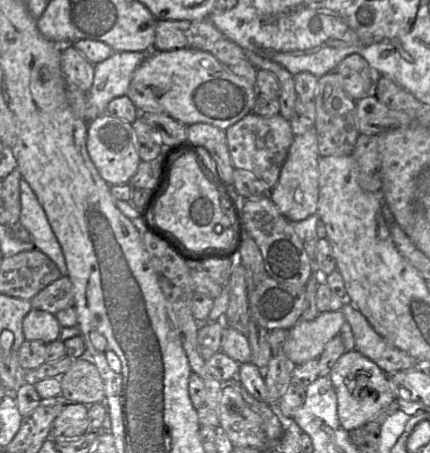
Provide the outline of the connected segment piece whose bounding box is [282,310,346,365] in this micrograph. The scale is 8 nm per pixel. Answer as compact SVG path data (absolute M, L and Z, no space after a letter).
M341 310L319 313L312 321L299 320L288 330L282 351L295 365L318 359L345 321Z

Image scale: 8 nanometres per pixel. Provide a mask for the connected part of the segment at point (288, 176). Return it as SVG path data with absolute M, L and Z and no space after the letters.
M316 129L294 136L279 179L271 189L270 198L280 213L291 222L298 222L317 213L319 197L319 149Z

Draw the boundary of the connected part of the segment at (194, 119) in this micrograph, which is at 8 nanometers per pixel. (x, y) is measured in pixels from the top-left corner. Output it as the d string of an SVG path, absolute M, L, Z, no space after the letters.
M194 48L149 53L135 70L127 93L139 111L166 113L186 126L201 122L223 131L253 112L258 95L256 85L231 72L211 53Z

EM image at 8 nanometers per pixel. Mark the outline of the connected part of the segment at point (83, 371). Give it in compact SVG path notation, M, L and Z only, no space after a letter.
M76 360L59 380L61 395L69 403L105 403L104 383L95 364Z

